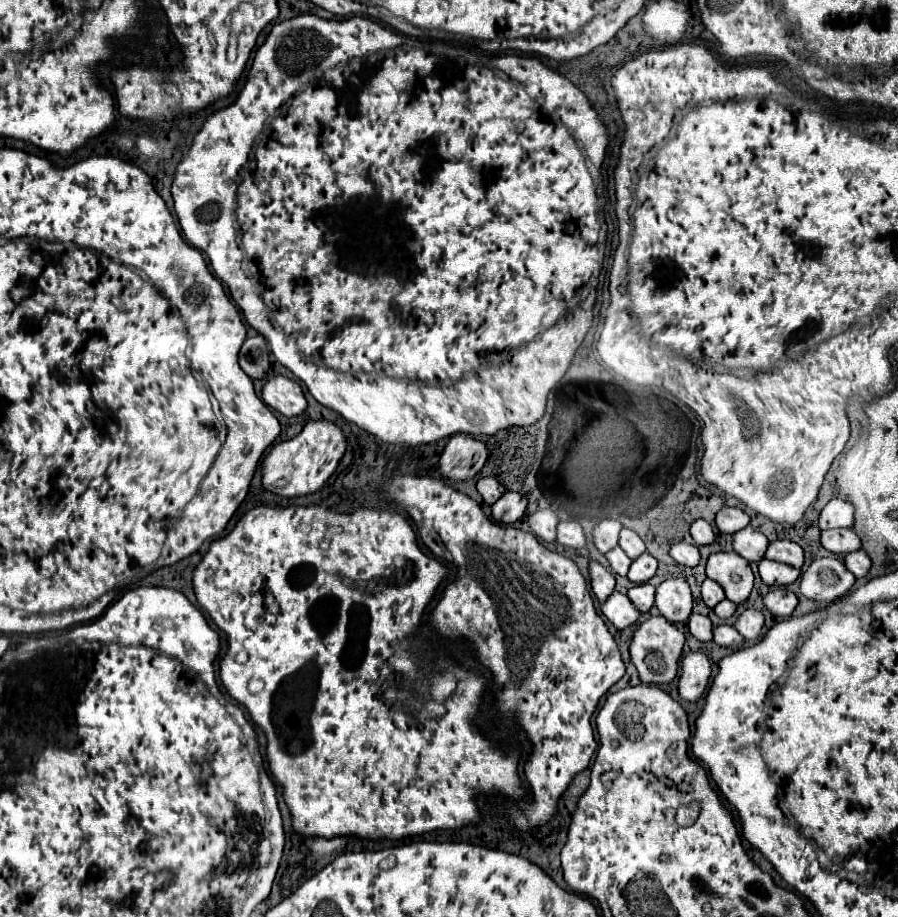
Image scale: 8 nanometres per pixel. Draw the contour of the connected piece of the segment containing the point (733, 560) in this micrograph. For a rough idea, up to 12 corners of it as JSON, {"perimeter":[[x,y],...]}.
{"perimeter":[[737,552],[711,554],[707,578],[735,604],[753,590],[749,562]]}

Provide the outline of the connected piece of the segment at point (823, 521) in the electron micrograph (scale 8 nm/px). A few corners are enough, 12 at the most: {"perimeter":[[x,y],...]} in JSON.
{"perimeter":[[833,498],[819,516],[819,528],[851,528],[853,506]]}

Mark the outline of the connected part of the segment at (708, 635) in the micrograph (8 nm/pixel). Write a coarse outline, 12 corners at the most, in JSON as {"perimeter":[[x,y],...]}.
{"perimeter":[[691,614],[689,632],[701,640],[713,640],[707,616]]}

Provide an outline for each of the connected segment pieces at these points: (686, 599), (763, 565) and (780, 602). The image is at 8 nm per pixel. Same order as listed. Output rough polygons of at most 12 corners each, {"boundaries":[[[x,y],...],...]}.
{"boundaries":[[[683,578],[657,586],[655,606],[669,622],[687,622],[693,596]],[[763,558],[759,576],[767,586],[787,586],[801,570]],[[777,588],[763,598],[767,610],[789,618],[799,600],[791,590]]]}

